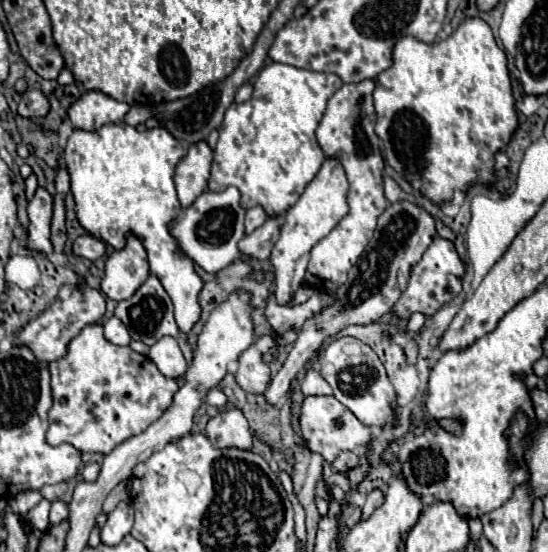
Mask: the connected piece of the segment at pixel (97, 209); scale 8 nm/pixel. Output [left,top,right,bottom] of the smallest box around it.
[64,123,202,333]

